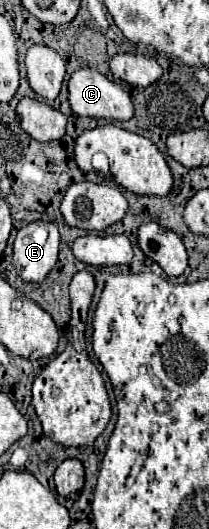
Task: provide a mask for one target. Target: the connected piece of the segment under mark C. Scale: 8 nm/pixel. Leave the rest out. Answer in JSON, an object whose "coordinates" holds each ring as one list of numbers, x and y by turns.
{"coordinates":[[80,68,70,76,68,100,76,116,128,120,134,114,130,94,94,68]]}

